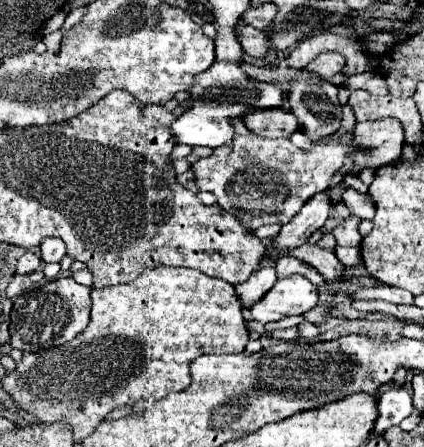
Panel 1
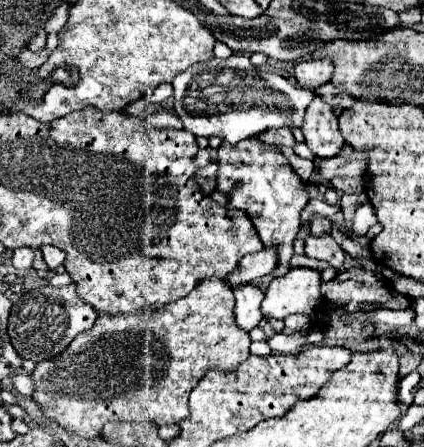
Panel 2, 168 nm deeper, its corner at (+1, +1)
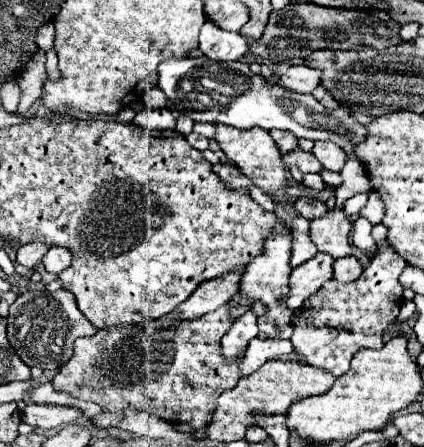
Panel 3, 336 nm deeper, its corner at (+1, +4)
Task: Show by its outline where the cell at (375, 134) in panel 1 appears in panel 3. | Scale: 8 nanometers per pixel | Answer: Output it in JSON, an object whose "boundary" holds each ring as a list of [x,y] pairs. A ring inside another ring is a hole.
{"boundary":[[[293,151],[289,155],[283,155],[283,161],[287,167],[297,165],[301,169],[301,173],[321,173],[323,167],[319,163],[319,159],[313,153],[305,153],[305,151]]]}

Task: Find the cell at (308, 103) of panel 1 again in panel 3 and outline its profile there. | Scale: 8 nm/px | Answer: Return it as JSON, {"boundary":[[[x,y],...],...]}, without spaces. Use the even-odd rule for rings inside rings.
{"boundary":[[[315,141],[313,147],[313,155],[323,163],[325,169],[329,171],[341,171],[343,163],[345,163],[345,151],[341,151],[341,147],[337,147],[331,141]]]}

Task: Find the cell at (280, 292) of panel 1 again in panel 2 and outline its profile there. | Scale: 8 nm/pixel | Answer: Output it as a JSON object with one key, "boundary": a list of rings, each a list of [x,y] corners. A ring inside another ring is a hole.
{"boundary":[[[291,268],[285,278],[273,278],[265,292],[263,314],[283,320],[289,314],[315,314],[321,306],[321,274],[313,268]]]}

